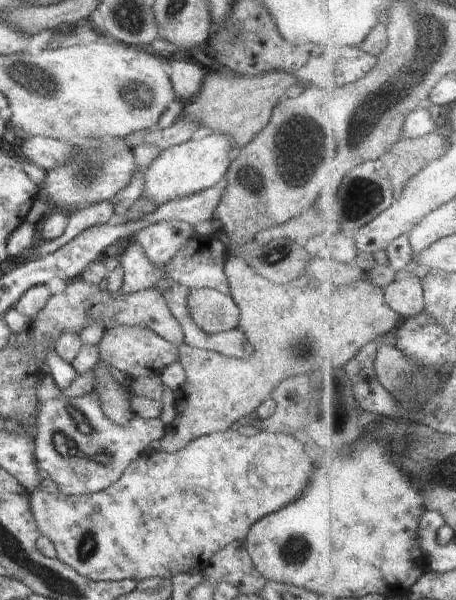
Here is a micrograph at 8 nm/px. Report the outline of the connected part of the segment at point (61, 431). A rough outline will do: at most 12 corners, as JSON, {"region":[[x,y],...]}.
{"region":[[94,392],[37,406],[35,459],[68,496],[106,490],[166,424],[114,425]]}

